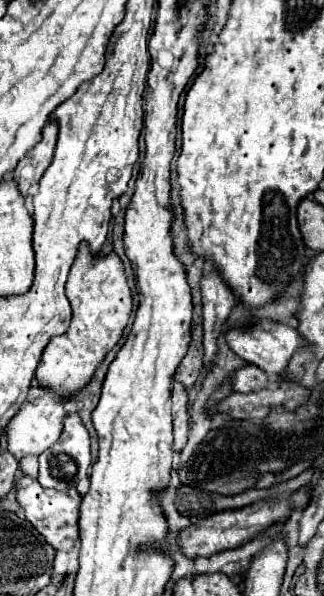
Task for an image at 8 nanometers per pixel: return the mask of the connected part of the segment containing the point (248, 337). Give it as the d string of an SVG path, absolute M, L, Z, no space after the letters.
M267 321L259 323L253 329L245 329L245 331L233 329L233 331L229 331L227 333L227 343L241 359L245 359L249 363L255 363L269 377L287 375L287 367L289 367L289 361L291 361L293 353L305 347L305 339L301 337L301 333L297 329L293 329L289 325L283 325L283 323L267 323Z

